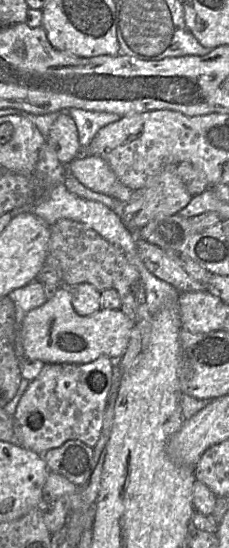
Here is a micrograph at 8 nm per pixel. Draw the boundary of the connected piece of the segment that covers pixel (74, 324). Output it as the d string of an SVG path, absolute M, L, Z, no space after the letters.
M62 285L51 299L25 315L20 325L22 355L44 363L76 364L92 362L100 355L121 358L133 327L133 322L121 309L99 309L87 316L78 315L72 306L69 288Z

